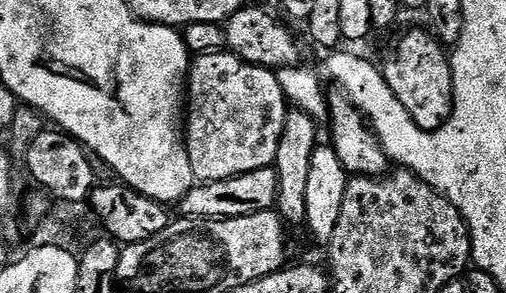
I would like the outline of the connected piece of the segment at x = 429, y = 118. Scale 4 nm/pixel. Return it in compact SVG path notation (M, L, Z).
M412 31L400 39L396 52L388 64L383 64L385 79L392 87L392 91L406 105L412 114L412 119L424 131L442 131L451 124L458 106L458 75L452 72L452 63L448 60L449 48L434 34L428 31Z

